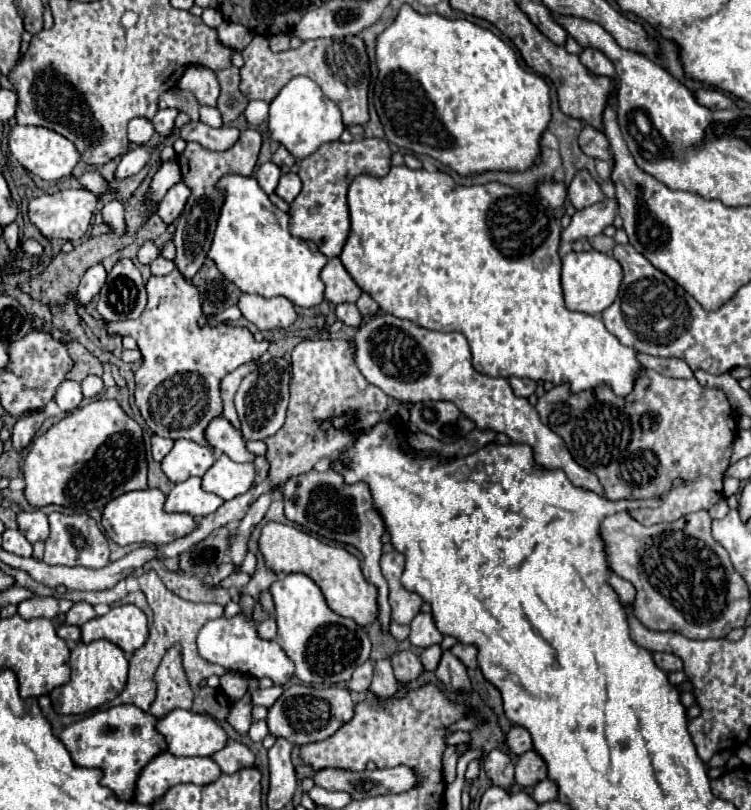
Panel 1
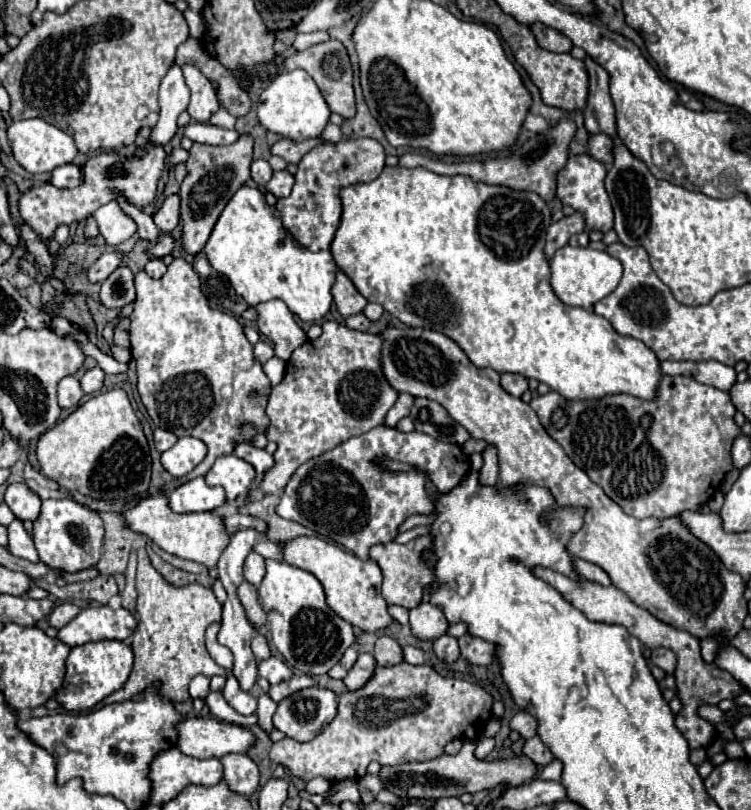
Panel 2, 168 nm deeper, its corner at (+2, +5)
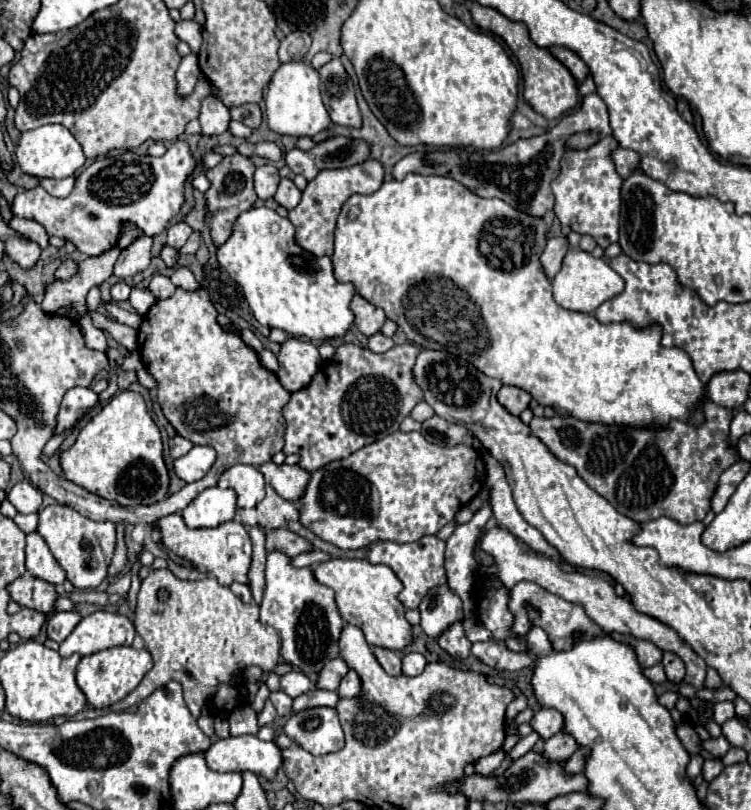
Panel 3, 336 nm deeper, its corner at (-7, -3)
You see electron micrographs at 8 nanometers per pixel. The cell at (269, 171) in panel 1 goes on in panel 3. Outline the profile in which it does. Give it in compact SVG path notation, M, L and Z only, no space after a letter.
M265 164L265 166L259 166L255 170L255 192L261 200L267 200L267 198L273 198L275 192L277 192L277 186L279 186L279 170L273 166L273 164Z

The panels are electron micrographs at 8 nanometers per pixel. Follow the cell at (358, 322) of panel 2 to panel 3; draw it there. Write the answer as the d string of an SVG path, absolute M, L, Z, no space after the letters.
M379 332L379 334L375 334L375 336L369 338L369 346L367 346L367 348L369 348L371 352L387 352L387 350L391 350L393 346L395 346L395 342Z

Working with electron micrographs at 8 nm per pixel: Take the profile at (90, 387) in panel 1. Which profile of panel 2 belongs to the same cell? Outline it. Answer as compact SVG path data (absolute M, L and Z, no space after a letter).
M98 366L92 370L86 370L86 374L80 378L80 386L84 394L96 394L98 390L102 390L102 384L104 384L104 372Z

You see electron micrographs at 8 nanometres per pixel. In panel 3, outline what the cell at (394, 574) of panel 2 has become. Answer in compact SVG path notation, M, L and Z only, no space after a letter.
M423 536L407 544L399 544L391 540L375 540L369 546L369 562L389 566L397 574L397 578L403 582L403 592L399 594L399 600L403 602L405 608L417 608L419 600L433 586L447 582L445 568L443 568L443 554L445 554L445 542L439 540L437 536Z

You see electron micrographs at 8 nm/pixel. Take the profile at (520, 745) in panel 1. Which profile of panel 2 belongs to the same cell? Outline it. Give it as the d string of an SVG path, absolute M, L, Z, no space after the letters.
M518 712L510 720L510 728L516 730L524 740L528 740L528 738L532 738L536 734L536 720L528 712Z

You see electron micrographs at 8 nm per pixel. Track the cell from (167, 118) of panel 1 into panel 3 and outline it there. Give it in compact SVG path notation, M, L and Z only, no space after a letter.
M187 54L181 58L179 70L177 70L177 84L179 84L179 94L191 94L195 88L195 82L199 80L199 64L197 64L197 54Z

